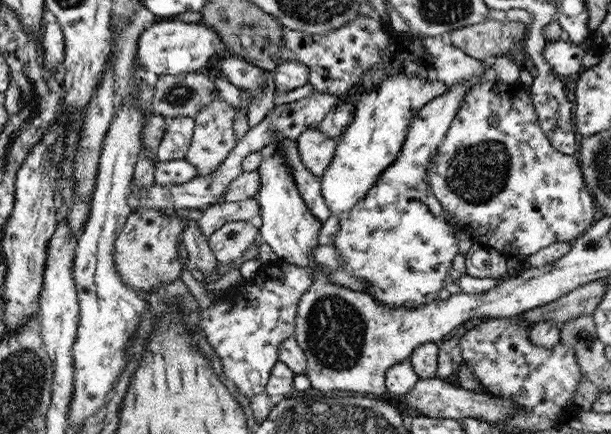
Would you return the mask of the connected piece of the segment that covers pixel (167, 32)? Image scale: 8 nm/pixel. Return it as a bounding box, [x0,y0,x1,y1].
[136,18,224,76]

